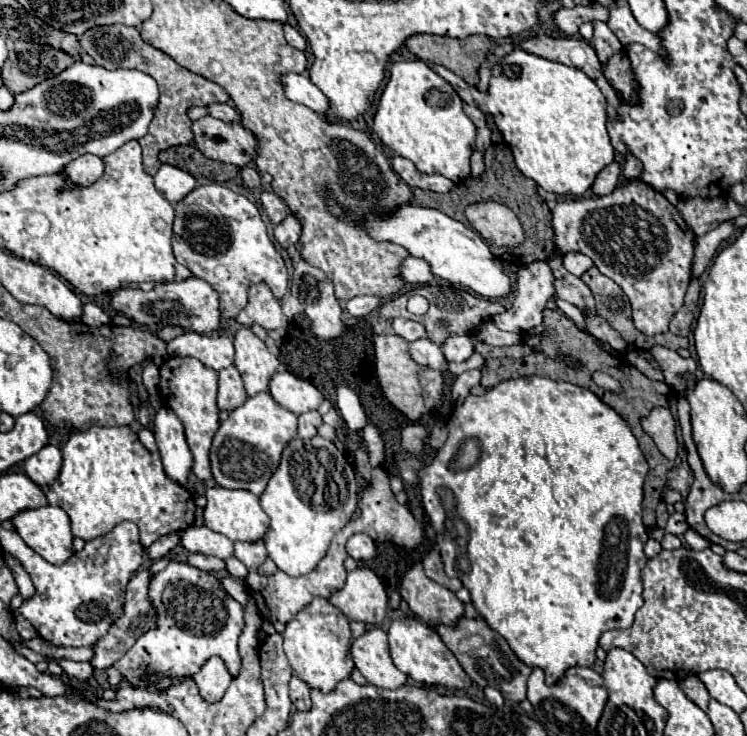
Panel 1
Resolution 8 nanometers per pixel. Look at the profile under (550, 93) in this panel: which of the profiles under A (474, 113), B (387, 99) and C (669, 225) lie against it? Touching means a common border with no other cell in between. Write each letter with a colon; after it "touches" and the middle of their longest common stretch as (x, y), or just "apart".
A: touches (476, 107)
B: touches (448, 83)
C: touches (571, 197)

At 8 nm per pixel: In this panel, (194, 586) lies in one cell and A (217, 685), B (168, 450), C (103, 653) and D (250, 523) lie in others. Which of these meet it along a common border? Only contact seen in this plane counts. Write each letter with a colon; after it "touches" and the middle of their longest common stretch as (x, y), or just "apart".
A: touches (222, 661)
B: apart
C: touches (145, 631)
D: apart

